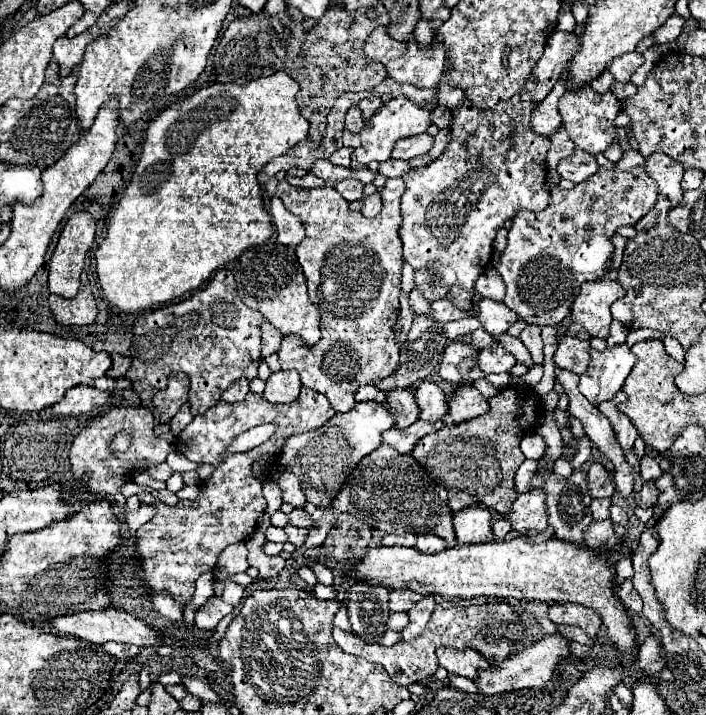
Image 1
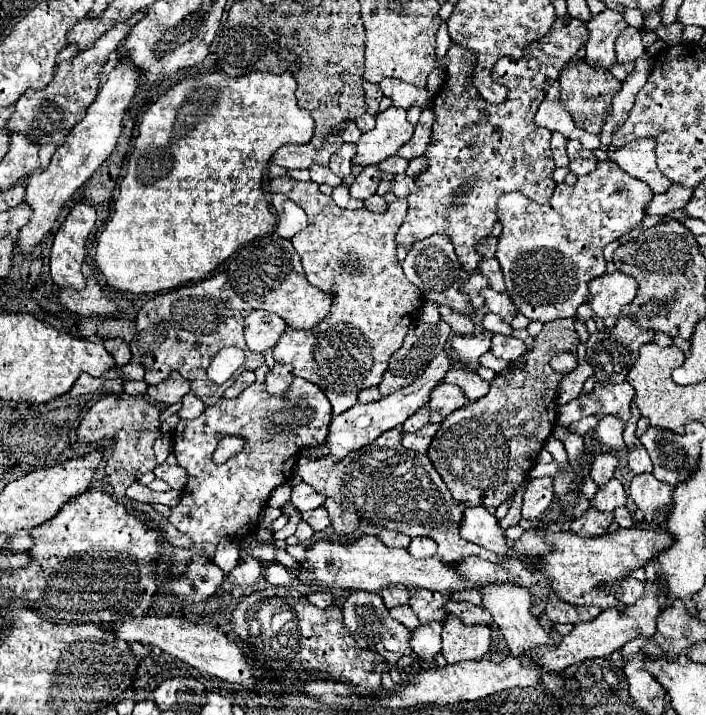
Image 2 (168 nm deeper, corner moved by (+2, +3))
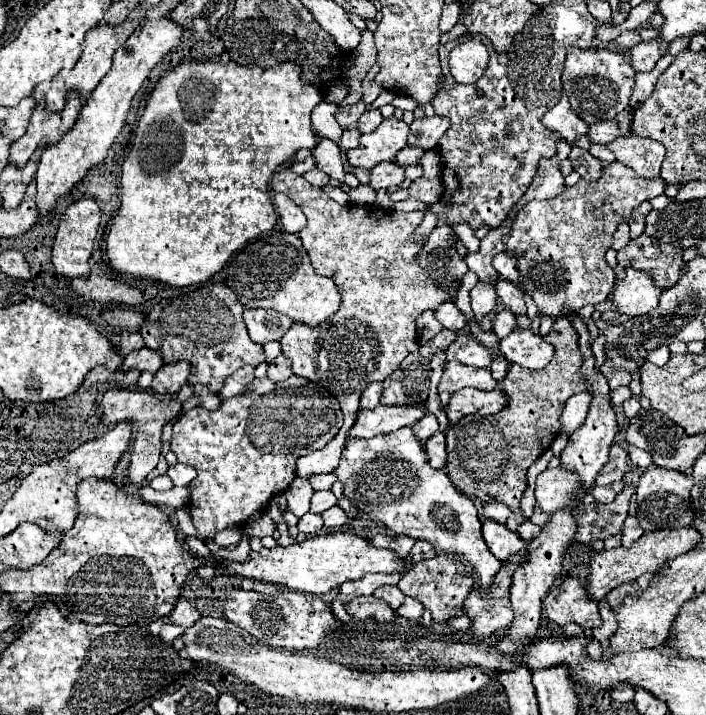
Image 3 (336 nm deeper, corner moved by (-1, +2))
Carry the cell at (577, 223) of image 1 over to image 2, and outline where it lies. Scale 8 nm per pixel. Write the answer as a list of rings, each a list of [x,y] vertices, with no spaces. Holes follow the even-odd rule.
[[[605,160],[599,162],[595,172],[581,176],[575,186],[565,182],[557,184],[551,200],[547,204],[535,204],[521,192],[509,192],[499,198],[499,220],[503,222],[503,232],[499,236],[497,254],[495,258],[501,264],[507,294],[511,296],[515,308],[525,314],[529,320],[551,322],[557,318],[573,318],[575,310],[589,300],[587,284],[595,278],[605,274],[605,258],[603,248],[617,240],[619,236],[635,230],[645,216],[645,208],[653,198],[653,190],[633,178],[627,176],[615,162]]]

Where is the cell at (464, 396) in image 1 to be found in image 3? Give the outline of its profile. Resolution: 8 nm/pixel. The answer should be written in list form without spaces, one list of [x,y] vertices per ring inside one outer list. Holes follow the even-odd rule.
[[[448,361],[448,365],[444,367],[444,375],[438,383],[440,399],[448,399],[452,393],[456,393],[464,387],[494,389],[496,381],[494,381],[490,369],[478,369],[478,367],[462,365],[458,361]]]

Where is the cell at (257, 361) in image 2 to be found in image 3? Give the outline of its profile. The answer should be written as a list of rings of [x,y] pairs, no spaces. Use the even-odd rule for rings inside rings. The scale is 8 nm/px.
[[[204,285],[202,289],[186,293],[182,297],[158,303],[150,311],[140,333],[148,349],[162,353],[164,363],[190,363],[192,373],[188,377],[188,383],[204,383],[210,387],[210,391],[218,393],[224,379],[230,377],[236,369],[244,365],[256,367],[266,361],[264,349],[248,337],[246,325],[242,321],[242,311],[244,305],[226,285]]]

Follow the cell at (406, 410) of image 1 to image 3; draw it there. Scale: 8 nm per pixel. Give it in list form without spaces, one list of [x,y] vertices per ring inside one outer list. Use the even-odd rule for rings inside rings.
[[[426,413],[420,421],[416,421],[416,423],[412,425],[412,431],[414,431],[414,435],[416,435],[422,443],[426,443],[426,441],[438,431],[438,419],[436,419],[432,413]]]

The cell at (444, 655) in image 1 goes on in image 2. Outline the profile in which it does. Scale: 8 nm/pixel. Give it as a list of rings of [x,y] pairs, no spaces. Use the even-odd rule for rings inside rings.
[[[447,620],[441,632],[443,658],[447,664],[461,660],[481,660],[489,652],[491,630],[487,626],[463,626],[459,620]]]

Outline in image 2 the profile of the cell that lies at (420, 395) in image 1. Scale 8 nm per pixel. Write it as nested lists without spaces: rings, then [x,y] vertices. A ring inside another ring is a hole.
[[[447,382],[437,384],[429,396],[431,422],[441,422],[445,416],[463,408],[465,404],[469,404],[469,400],[463,396],[463,392],[459,392],[459,388],[455,388],[453,384],[447,384]]]

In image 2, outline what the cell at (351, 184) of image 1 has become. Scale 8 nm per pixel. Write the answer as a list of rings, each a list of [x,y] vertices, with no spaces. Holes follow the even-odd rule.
[[[365,166],[361,170],[361,174],[357,174],[353,184],[349,186],[349,194],[359,200],[367,200],[369,196],[373,196],[377,190],[377,184],[379,184],[377,172],[379,172],[377,166]]]

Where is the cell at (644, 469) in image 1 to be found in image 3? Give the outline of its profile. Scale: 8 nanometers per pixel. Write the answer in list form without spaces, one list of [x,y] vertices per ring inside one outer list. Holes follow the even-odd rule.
[[[628,445],[628,457],[630,457],[630,461],[632,461],[636,467],[642,467],[642,469],[646,469],[646,467],[652,463],[650,453],[644,451],[644,449],[638,449],[638,447],[634,447],[634,445]]]

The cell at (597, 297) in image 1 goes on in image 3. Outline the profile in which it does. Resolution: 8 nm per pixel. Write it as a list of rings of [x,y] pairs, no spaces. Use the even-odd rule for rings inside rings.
[[[626,267],[624,281],[616,281],[614,285],[612,301],[620,313],[628,317],[638,317],[658,307],[658,297],[662,291],[662,287],[654,285],[650,273]]]

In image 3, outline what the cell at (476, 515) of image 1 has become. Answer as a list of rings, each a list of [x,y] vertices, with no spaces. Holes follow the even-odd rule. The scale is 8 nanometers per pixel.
[[[484,521],[482,523],[482,535],[484,541],[488,545],[488,549],[500,559],[506,561],[506,557],[522,551],[526,547],[526,543],[518,537],[518,533],[508,531],[504,525],[496,523],[496,521]]]

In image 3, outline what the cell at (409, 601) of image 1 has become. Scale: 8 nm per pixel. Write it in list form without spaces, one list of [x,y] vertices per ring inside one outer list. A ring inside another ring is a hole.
[[[386,585],[386,587],[378,587],[376,591],[374,591],[374,597],[378,597],[378,599],[382,599],[384,603],[388,603],[390,605],[390,609],[398,609],[400,605],[402,605],[402,601],[404,601],[404,595],[402,595],[402,591],[394,585]]]

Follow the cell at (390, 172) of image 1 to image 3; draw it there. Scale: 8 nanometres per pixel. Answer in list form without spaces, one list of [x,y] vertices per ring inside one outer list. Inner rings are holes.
[[[406,145],[406,147],[398,153],[396,161],[398,161],[398,165],[408,167],[408,165],[418,163],[418,161],[422,159],[422,155],[424,155],[424,149],[420,149],[420,147],[416,147],[416,145]]]

